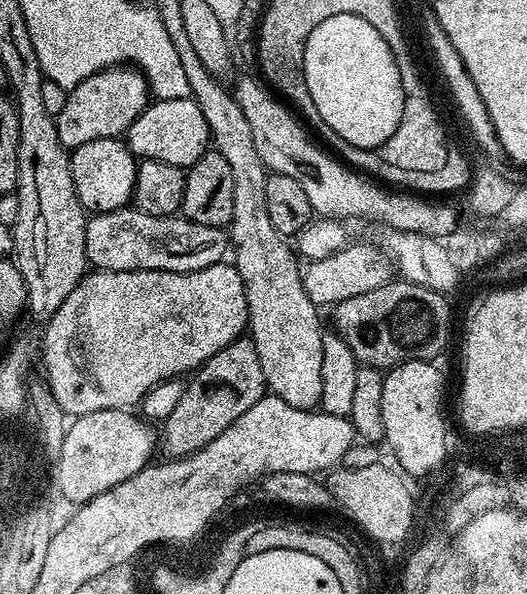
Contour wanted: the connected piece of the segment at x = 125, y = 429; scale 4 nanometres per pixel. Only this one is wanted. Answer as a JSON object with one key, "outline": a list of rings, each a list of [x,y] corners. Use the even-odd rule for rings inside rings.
{"outline":[[[122,408],[97,410],[84,416],[76,416],[70,421],[70,428],[62,443],[61,458],[57,458],[54,467],[63,470],[63,475],[77,493],[90,500],[97,494],[125,482],[125,478],[133,478],[141,469],[152,463],[154,452],[157,452],[157,432],[146,419],[134,416],[134,411]]]}

